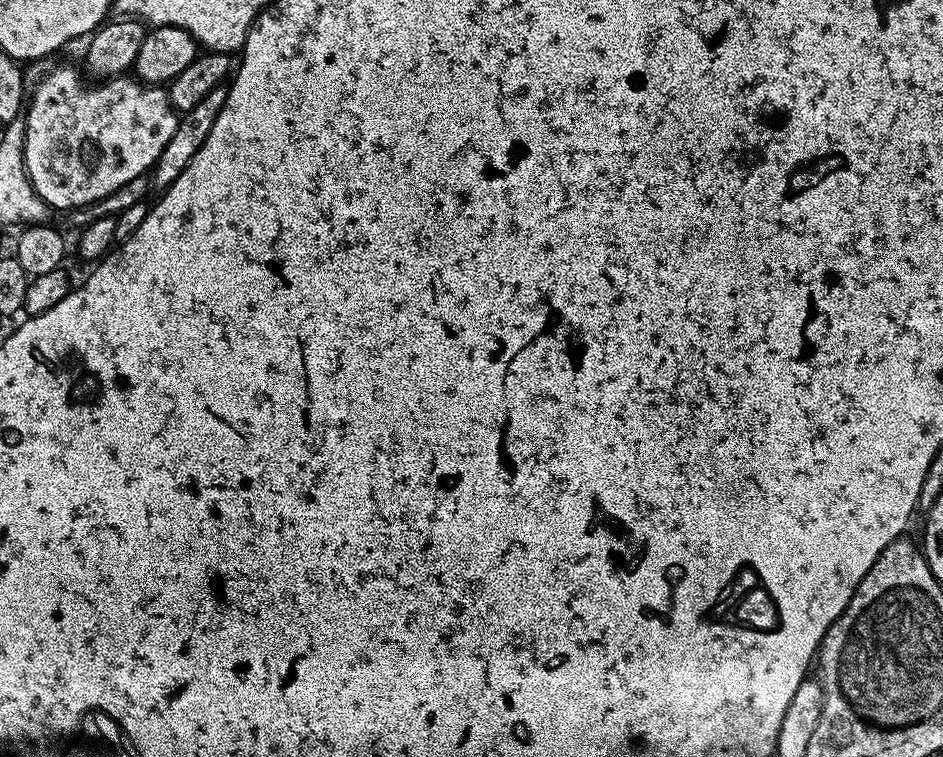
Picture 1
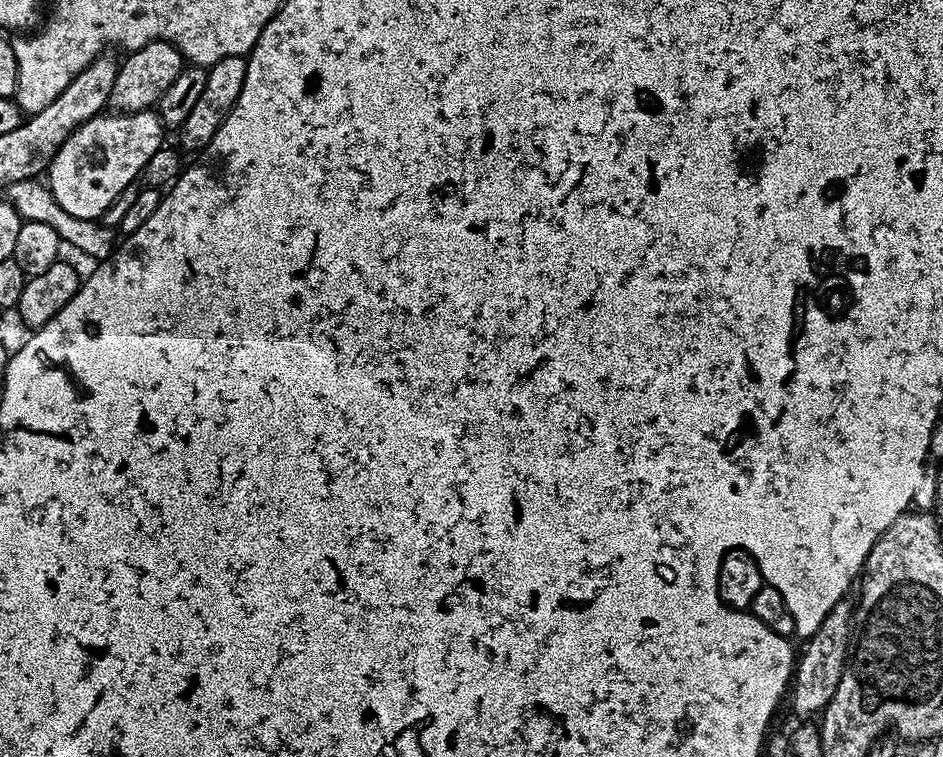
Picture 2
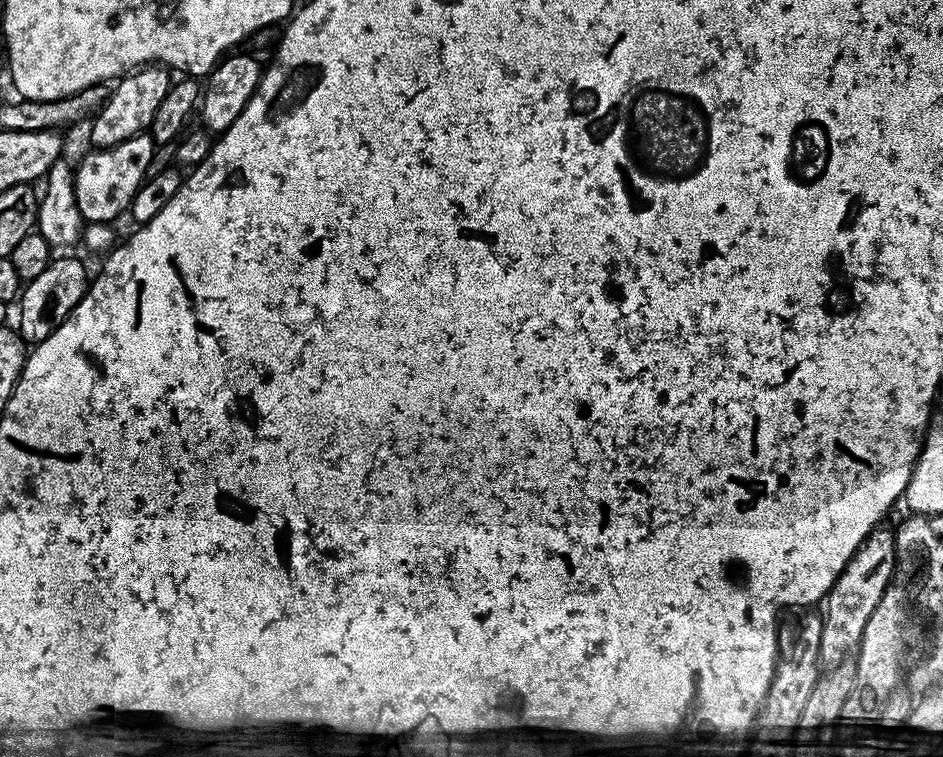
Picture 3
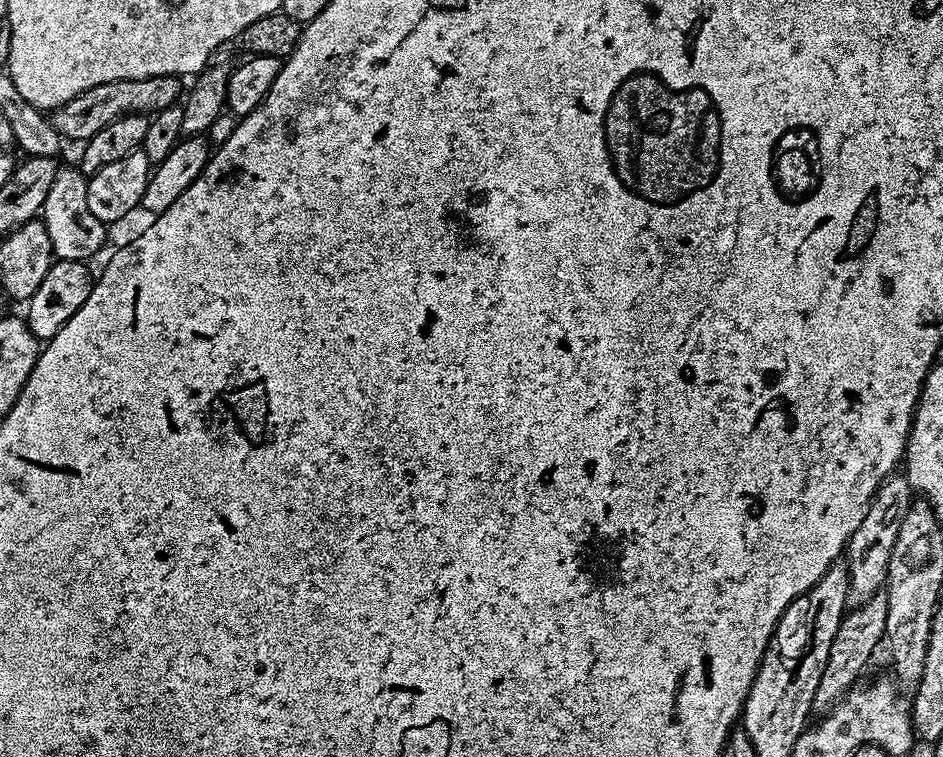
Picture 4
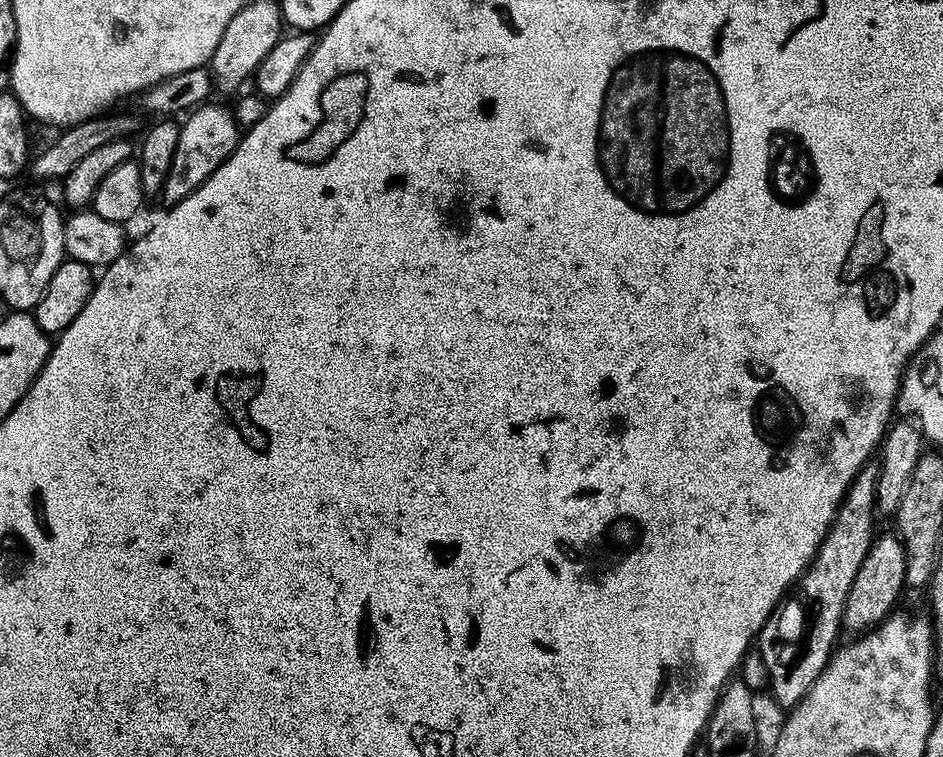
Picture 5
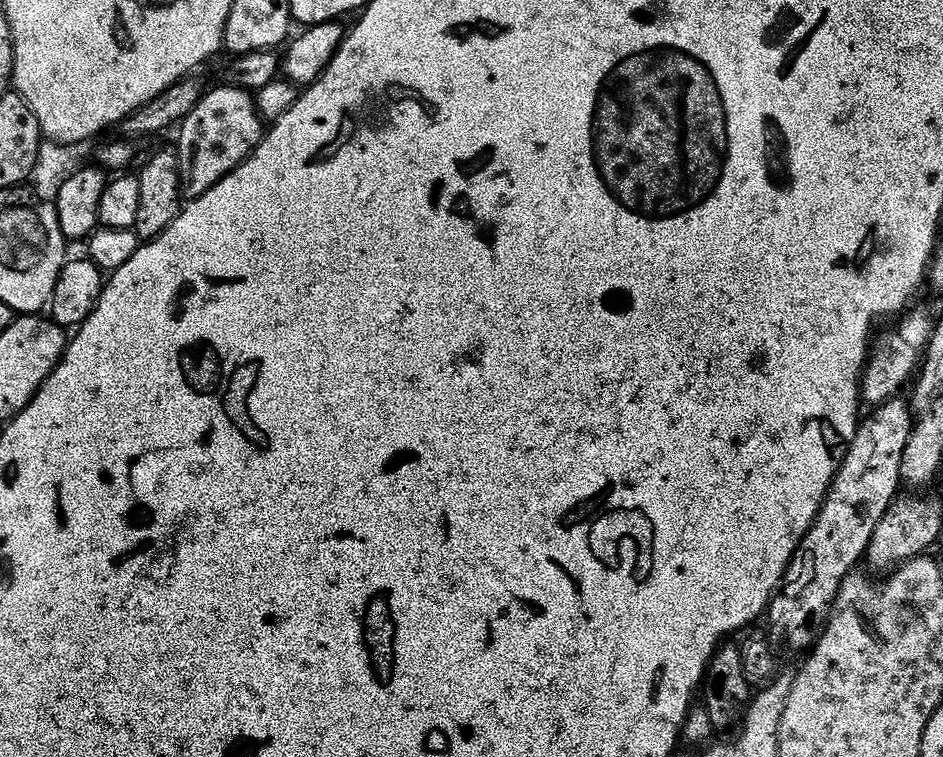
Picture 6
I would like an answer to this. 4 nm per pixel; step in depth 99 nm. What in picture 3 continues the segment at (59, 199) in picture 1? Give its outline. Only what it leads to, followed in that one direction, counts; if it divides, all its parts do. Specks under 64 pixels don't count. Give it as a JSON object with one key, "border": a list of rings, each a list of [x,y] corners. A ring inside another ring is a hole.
{"border":[[[141,134],[118,142],[118,146],[113,148],[89,151],[89,156],[82,157],[80,165],[77,163],[74,168],[74,194],[83,219],[88,222],[107,224],[114,221],[115,216],[120,216],[123,212],[125,215],[131,209],[136,192],[153,167],[151,166],[152,152],[154,156],[151,135]]]}

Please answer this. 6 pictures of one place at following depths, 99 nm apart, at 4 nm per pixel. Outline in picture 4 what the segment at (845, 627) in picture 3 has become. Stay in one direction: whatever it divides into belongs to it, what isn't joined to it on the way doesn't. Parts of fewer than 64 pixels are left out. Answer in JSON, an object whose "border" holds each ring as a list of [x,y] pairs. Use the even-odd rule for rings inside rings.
{"border":[[[902,474],[889,476],[875,492],[862,522],[859,523],[858,530],[848,540],[846,565],[849,574],[849,590],[847,592],[849,607],[864,605],[876,592],[883,589],[887,581],[890,554],[893,553],[894,543],[898,538],[898,529],[913,500],[912,487],[910,487],[907,477]]]}

